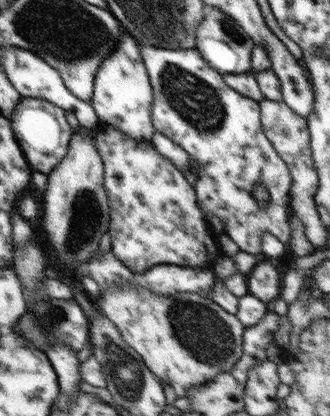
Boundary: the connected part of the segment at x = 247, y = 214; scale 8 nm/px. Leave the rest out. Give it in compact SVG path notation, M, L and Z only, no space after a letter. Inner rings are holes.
M141 47L141 58L143 59L143 64L145 65L148 77L150 79L150 85L153 91L153 105L151 105L151 123L158 133L169 137L171 141L175 142L177 145L180 145L190 157L190 169L192 168L192 173L196 174L197 181L195 185L195 192L197 195L197 204L203 212L204 217L206 218L207 226L209 230L211 229L210 219L207 217L220 217L221 223L223 223L223 233L229 235L231 239L240 247L244 252L252 253L256 256L262 256L262 235L264 233L270 233L274 235L275 238L279 239L283 243L289 242L291 239L291 228L289 228L289 218L290 213L290 193L292 186L292 177L291 172L289 171L288 165L279 157L279 154L276 152L276 149L272 146L272 143L269 142L269 139L264 135L262 125L261 125L261 110L258 101L247 98L246 96L241 95L237 91L234 91L231 87L228 87L224 83L223 76L221 76L215 69L209 67L198 50L187 49L185 51L175 51L171 49L157 49L157 47ZM256 185L264 185L267 194L269 194L269 205L263 209L257 205L255 197L253 197L253 187Z

